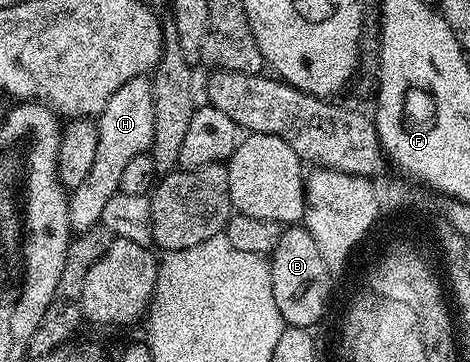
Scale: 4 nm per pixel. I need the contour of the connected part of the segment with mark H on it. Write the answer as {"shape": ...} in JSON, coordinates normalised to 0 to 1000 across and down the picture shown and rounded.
{"shape":[[[296,210],[268,227],[268,238],[251,238],[251,249],[243,249],[243,271],[234,271],[234,282],[226,282],[215,304],[204,356],[209,414],[200,414],[200,459],[191,459],[191,481],[183,481],[174,514],[151,522],[145,547],[155,644],[181,641],[191,635],[191,624],[213,616],[226,558],[234,558],[234,547],[243,547],[243,536],[255,528],[260,467],[291,425],[321,412],[328,381],[328,260],[321,218]]]}

